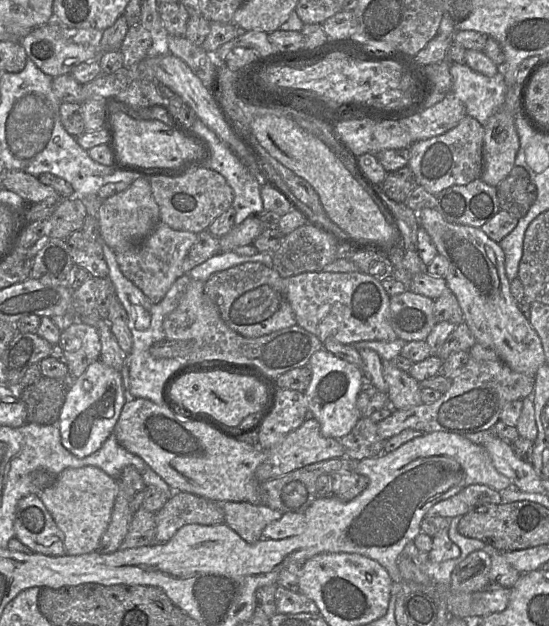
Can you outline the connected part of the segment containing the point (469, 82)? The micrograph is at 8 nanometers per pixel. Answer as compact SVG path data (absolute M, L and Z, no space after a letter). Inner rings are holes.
M451 62L450 74L452 77L452 93L466 108L467 115L476 119L483 127L488 118L493 115L504 103L506 84L501 70L492 77L485 76L472 70L466 64Z

